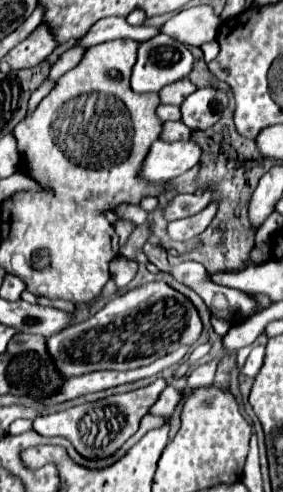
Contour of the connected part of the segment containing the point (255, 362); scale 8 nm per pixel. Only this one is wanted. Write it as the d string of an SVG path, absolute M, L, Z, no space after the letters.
M263 345L255 347L255 349L251 351L251 355L247 357L247 363L245 363L245 367L243 367L243 373L249 375L249 377L255 377L255 373L257 373L257 371L261 369L261 365L263 365L263 355L265 355L265 347L263 347Z

